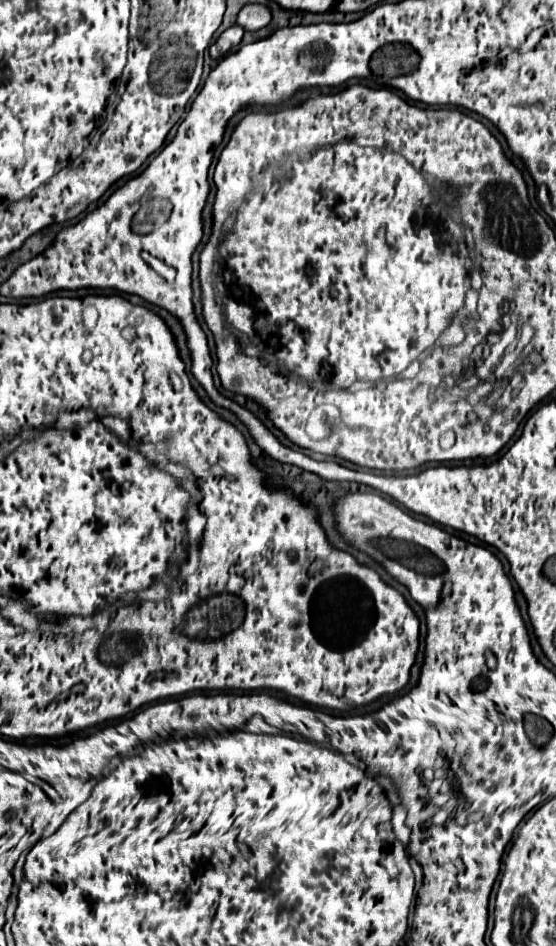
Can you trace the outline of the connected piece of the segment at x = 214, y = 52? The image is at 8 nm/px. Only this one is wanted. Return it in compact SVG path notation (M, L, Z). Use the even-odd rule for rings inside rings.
M233 25L227 31L223 31L219 35L219 39L209 47L211 59L221 59L223 55L227 55L233 47L237 47L241 43L241 37L243 37L243 29L239 25Z

